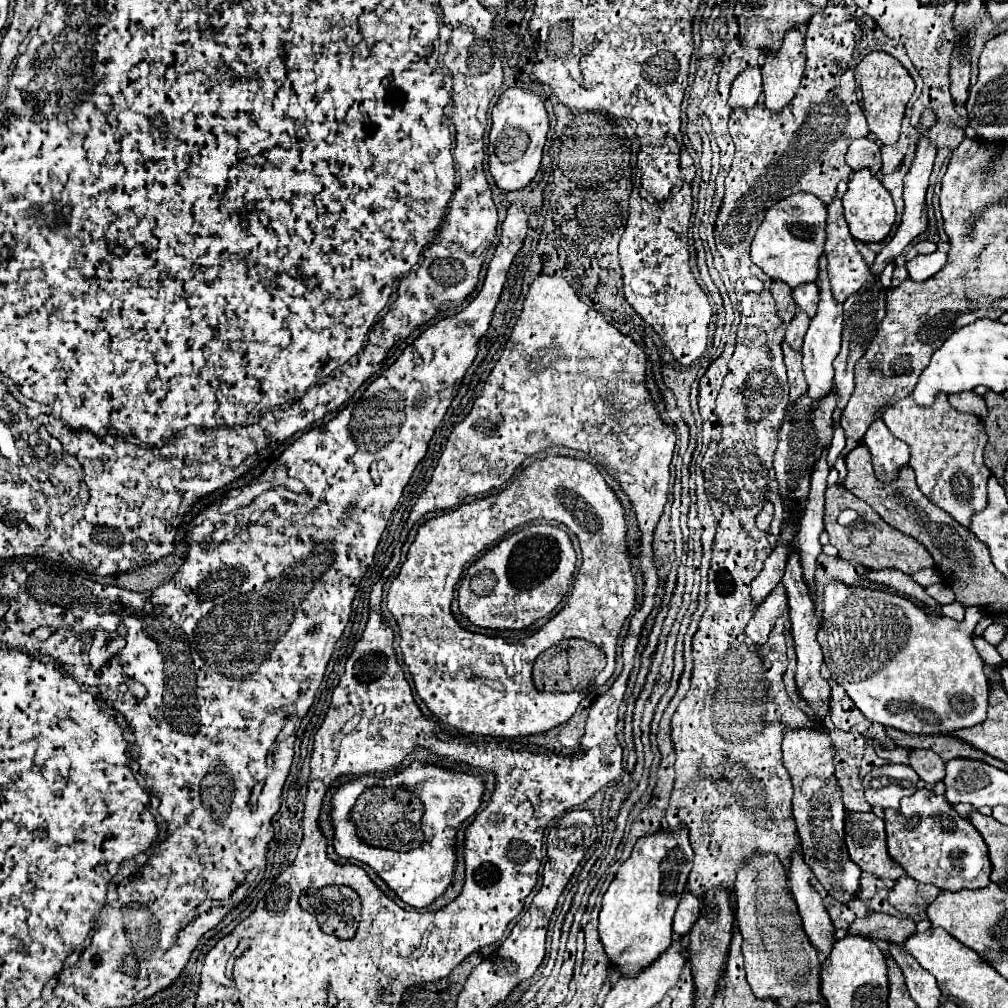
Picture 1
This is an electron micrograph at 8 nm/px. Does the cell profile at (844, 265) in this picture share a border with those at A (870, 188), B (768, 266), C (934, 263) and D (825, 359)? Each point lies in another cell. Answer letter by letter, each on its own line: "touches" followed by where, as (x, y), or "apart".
A: touches (846, 222)
B: touches (825, 229)
C: apart
D: touches (829, 281)

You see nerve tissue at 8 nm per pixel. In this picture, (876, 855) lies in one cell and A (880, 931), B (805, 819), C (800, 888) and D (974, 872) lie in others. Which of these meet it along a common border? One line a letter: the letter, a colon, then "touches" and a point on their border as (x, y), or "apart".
A: apart
B: touches (846, 846)
C: apart
D: touches (887, 849)

